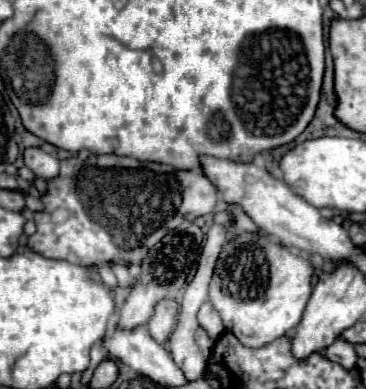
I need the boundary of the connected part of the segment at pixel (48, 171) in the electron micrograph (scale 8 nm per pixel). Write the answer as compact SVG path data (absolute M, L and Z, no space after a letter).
M27 148L23 152L23 158L25 158L25 166L29 166L37 178L53 180L59 176L59 160L43 152L41 148Z

